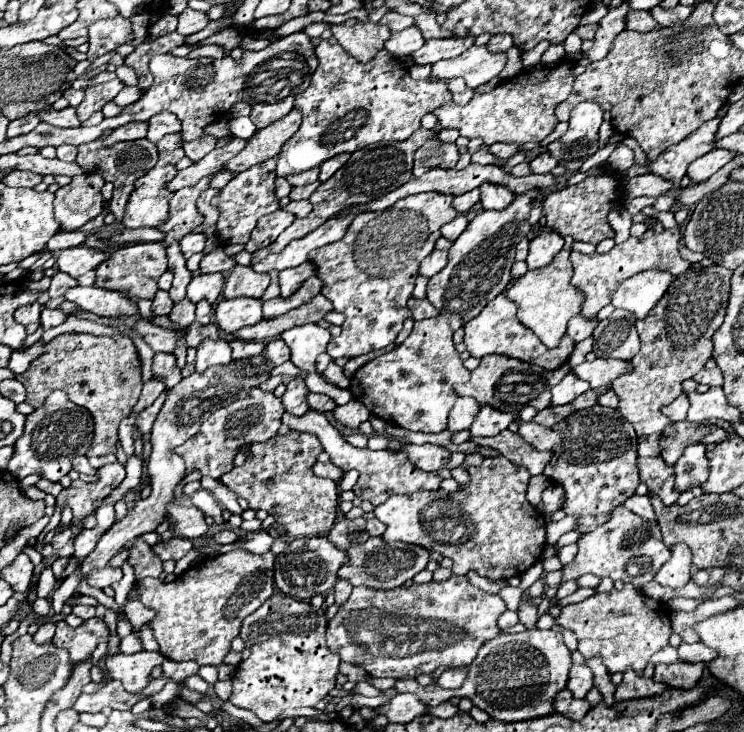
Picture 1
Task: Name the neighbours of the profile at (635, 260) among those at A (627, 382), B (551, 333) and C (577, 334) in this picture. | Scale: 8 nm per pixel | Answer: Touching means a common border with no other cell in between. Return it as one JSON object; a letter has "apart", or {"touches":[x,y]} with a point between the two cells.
{"A":{"touches":[683,273]},"B":{"touches":[575,285]},"C":{"touches":[585,317]}}

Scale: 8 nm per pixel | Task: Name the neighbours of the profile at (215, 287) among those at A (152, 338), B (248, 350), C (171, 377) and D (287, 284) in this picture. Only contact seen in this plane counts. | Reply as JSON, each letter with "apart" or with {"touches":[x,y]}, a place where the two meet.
{"A":"apart","B":"apart","C":"apart","D":"apart"}

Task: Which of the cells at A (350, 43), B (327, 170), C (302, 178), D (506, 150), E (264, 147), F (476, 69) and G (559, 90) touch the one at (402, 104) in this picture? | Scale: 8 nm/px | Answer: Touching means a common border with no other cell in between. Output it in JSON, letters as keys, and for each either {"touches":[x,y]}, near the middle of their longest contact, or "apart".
{"A":{"touches":[353,56]},"B":{"touches":[333,156]},"C":{"touches":[301,171]},"D":"apart","E":{"touches":[294,132]},"F":{"touches":[439,78]},"G":{"touches":[441,105]}}

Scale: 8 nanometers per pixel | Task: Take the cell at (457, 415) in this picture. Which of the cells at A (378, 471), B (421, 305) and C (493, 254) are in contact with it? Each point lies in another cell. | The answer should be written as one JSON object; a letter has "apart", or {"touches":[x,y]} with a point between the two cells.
{"A":"apart","B":"apart","C":{"touches":[449,412]}}

